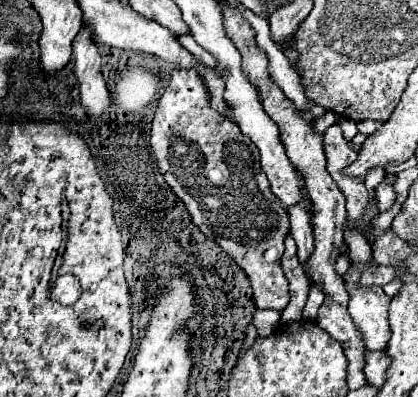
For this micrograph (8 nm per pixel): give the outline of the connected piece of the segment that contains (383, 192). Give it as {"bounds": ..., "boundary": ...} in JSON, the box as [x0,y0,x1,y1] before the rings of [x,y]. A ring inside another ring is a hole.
{"bounds":[375,177,395,211],"boundary":[[[387,177],[377,185],[375,193],[377,193],[377,207],[379,207],[379,211],[385,211],[385,209],[389,209],[395,203],[393,183]]]}

